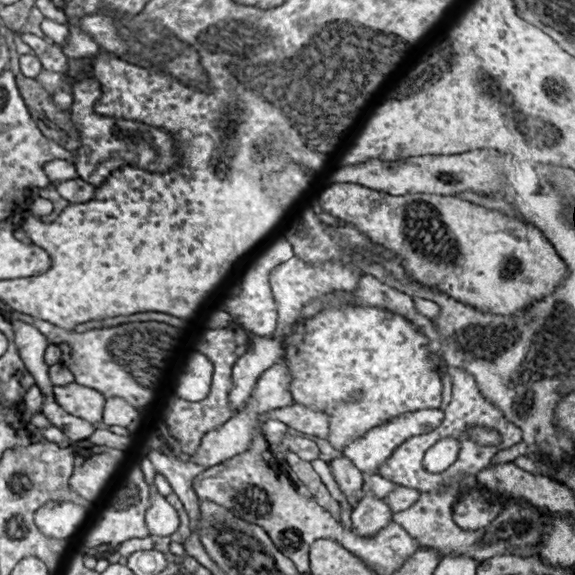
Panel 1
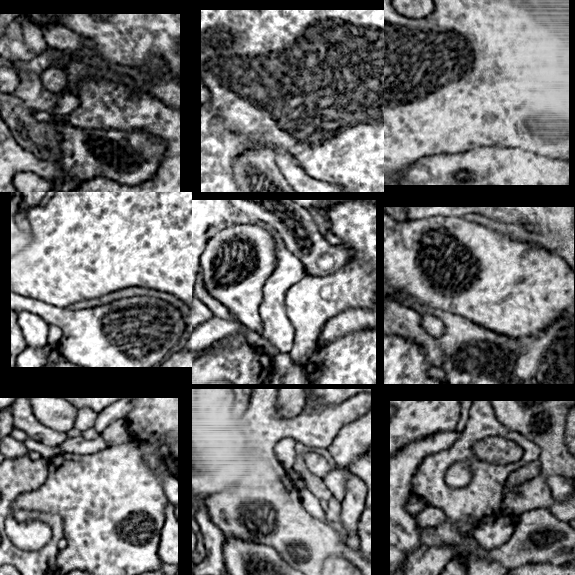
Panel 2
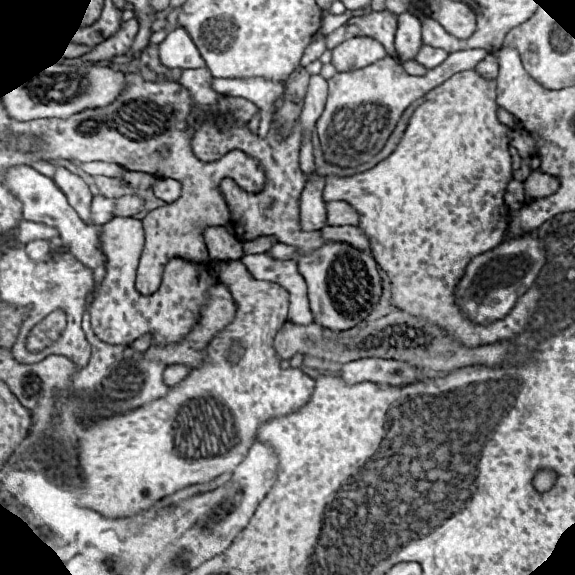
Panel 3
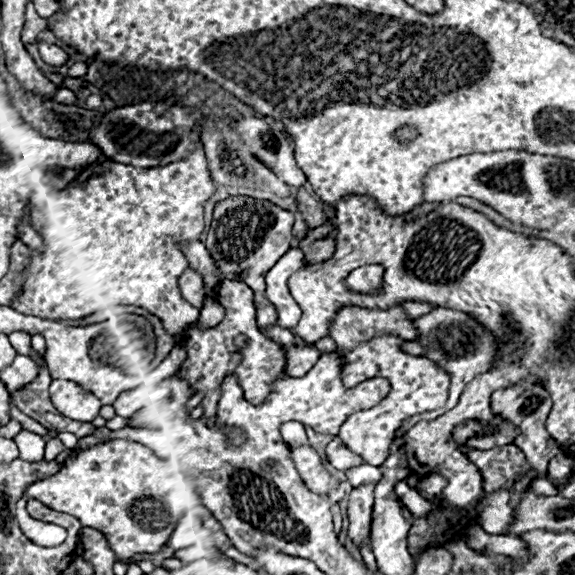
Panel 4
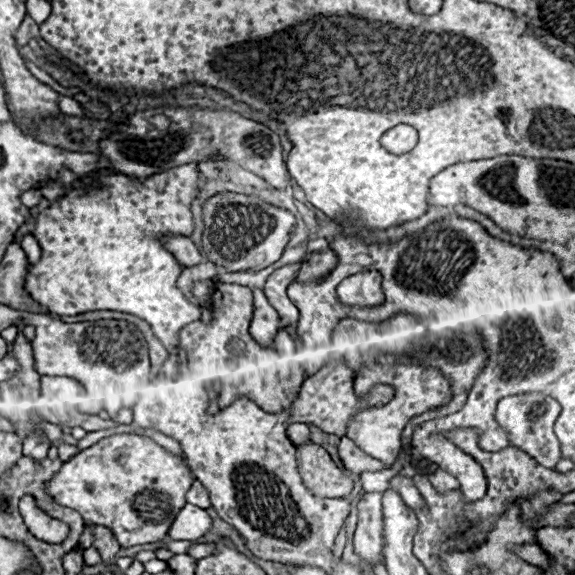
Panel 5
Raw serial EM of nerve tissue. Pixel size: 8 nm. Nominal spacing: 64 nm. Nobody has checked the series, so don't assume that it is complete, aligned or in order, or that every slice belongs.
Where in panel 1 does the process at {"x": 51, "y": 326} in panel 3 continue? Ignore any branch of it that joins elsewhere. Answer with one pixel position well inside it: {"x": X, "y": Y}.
{"x": 482, "y": 436}

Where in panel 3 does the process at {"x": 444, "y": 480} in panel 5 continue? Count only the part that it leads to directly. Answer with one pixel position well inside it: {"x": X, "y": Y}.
{"x": 37, "y": 250}

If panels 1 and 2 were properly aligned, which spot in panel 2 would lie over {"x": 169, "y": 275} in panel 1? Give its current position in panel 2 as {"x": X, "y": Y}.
{"x": 157, "y": 249}

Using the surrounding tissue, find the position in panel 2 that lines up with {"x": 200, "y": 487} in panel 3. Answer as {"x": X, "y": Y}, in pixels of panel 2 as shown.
{"x": 492, "y": 230}

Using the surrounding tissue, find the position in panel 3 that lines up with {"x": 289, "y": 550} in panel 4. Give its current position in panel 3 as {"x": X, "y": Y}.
{"x": 90, "y": 107}

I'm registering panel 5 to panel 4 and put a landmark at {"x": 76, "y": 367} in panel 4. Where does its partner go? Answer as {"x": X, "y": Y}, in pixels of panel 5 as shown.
{"x": 68, "y": 363}

